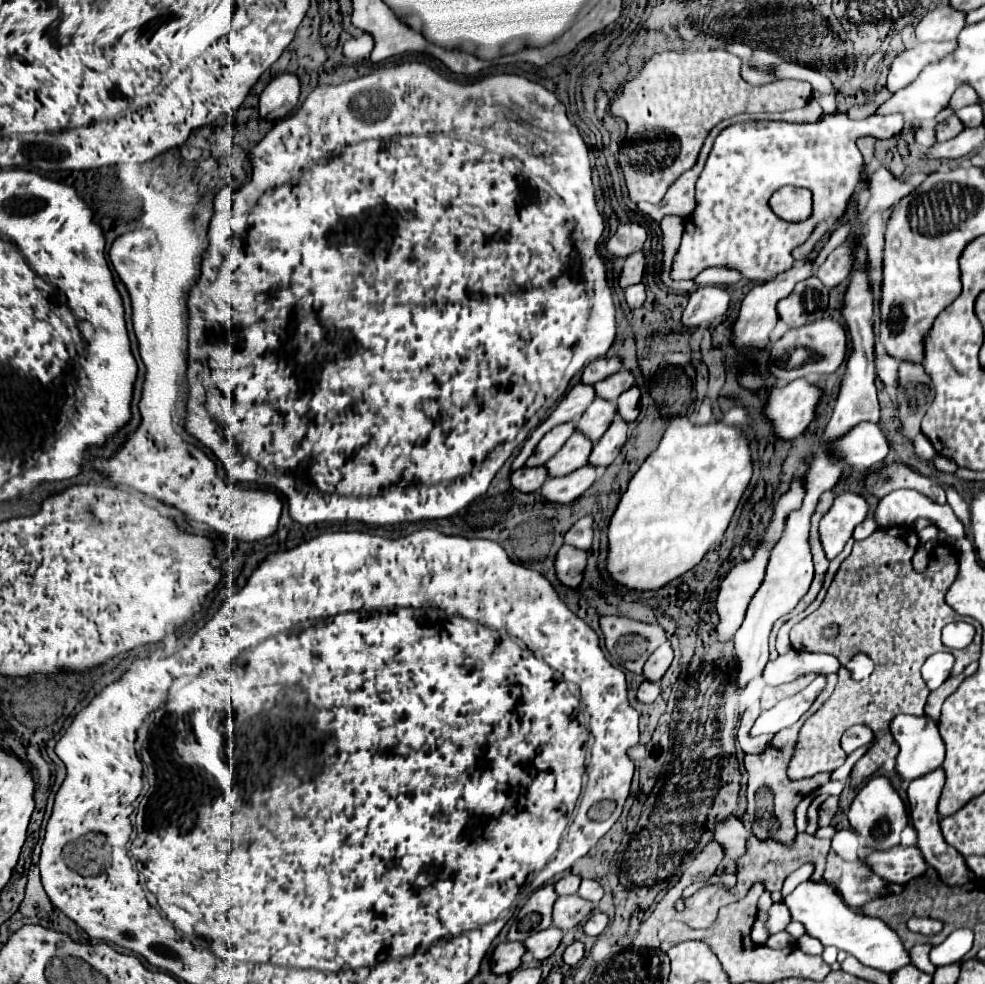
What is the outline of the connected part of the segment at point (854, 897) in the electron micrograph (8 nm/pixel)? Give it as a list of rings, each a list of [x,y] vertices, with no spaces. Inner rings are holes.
[[[830,851],[822,879],[826,883],[836,883],[836,891],[840,891],[842,899],[856,909],[880,895],[886,895],[886,881],[876,877],[872,871],[866,871],[862,855],[848,863]]]

